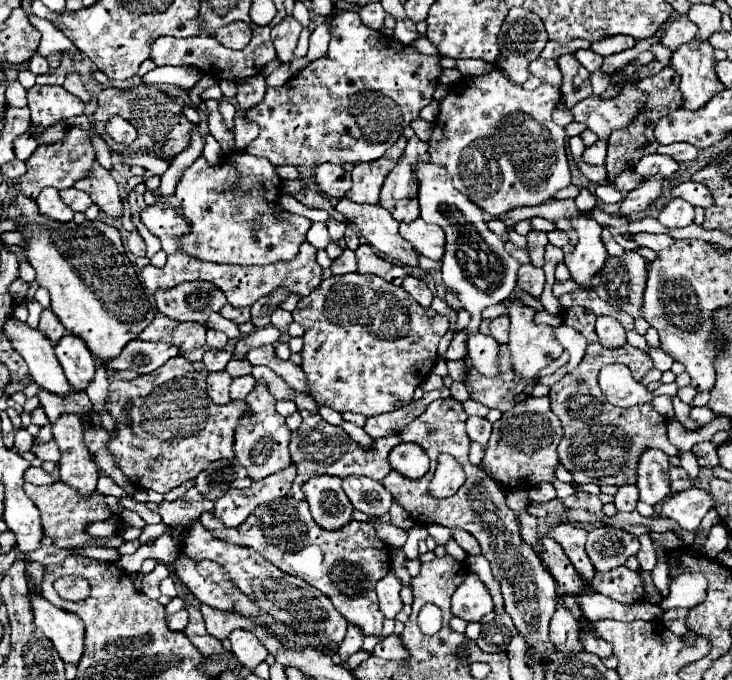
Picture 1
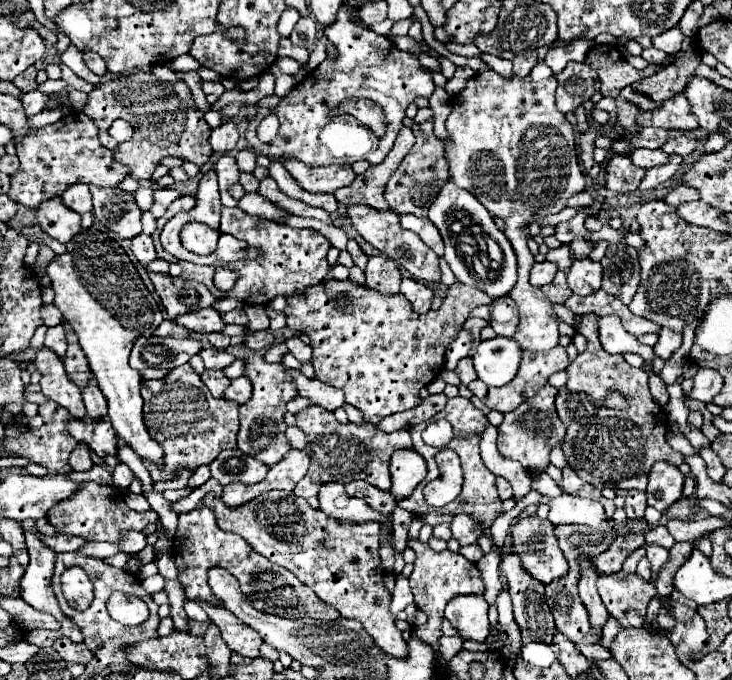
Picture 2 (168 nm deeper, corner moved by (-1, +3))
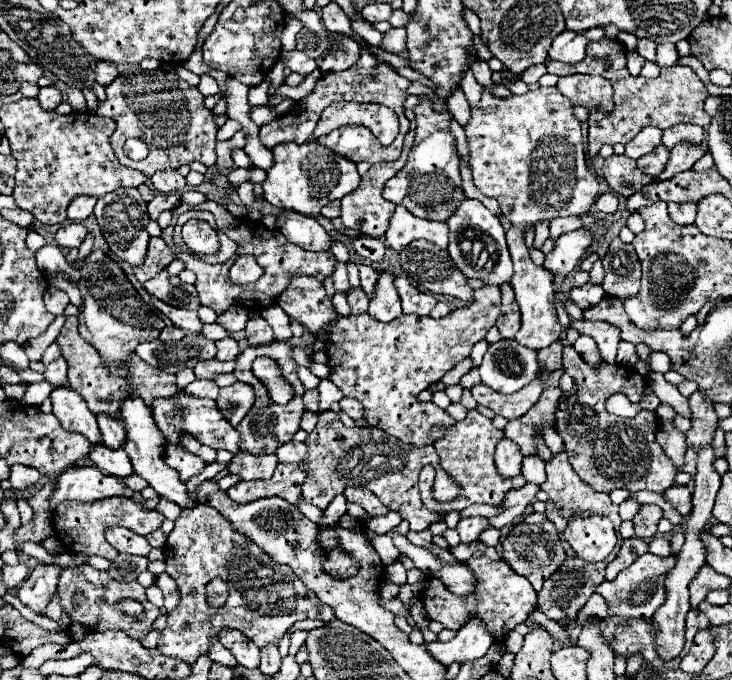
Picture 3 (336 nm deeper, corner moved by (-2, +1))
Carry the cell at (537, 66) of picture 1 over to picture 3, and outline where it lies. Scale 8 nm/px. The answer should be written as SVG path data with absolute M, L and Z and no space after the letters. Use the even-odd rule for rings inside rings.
M591 28L583 34L565 30L553 40L553 46L549 48L549 58L565 62L565 64L577 64L585 58L587 44L593 40L601 40L603 36L605 36L603 28Z

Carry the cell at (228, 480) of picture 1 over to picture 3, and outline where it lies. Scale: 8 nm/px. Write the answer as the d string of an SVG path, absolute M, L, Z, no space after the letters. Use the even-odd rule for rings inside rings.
M237 452L233 460L227 464L229 474L239 476L241 480L267 480L273 476L277 464L277 456L253 456L249 452Z

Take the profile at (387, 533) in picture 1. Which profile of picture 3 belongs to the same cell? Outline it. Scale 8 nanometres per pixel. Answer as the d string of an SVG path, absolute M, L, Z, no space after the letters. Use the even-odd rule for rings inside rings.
M475 516L475 518L461 518L459 524L457 524L457 532L461 536L461 542L469 544L469 542L475 542L479 540L481 532L485 528L489 528L491 522L489 518L483 518L483 516Z

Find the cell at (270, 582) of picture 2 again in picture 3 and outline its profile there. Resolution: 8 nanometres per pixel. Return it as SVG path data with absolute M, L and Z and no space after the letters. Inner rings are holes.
M197 504L183 508L175 520L175 528L167 538L167 574L177 582L181 604L175 612L167 614L167 626L159 638L159 652L183 662L193 664L199 656L207 654L209 636L217 636L223 628L241 630L259 648L279 644L283 634L299 620L315 618L329 622L335 618L333 610L325 606L305 584L291 572L291 568L273 562L257 548L247 536L237 534L215 508ZM213 578L229 582L229 598L225 606L213 608L207 602L205 586Z

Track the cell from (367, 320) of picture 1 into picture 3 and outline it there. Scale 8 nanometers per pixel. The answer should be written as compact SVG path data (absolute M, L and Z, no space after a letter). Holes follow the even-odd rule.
M295 276L289 288L279 296L277 304L291 320L303 324L313 336L319 338L319 332L325 332L323 342L327 366L331 370L329 380L345 396L363 404L365 420L371 426L381 428L401 442L423 446L435 442L429 436L433 426L451 426L455 420L433 402L419 402L419 392L439 382L447 370L471 354L475 342L485 338L487 328L491 328L501 314L501 292L499 286L483 286L475 290L475 298L469 304L439 320L431 316L401 314L383 324L369 314L337 314L319 280L311 276Z

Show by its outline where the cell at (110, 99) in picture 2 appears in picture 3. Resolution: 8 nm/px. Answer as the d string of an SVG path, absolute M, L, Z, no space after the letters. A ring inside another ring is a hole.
M129 66L123 70L107 88L107 98L95 108L97 116L109 116L117 122L117 130L111 134L111 146L123 166L141 170L151 178L159 170L179 168L191 164L193 160L213 166L215 144L217 144L217 124L213 122L211 110L203 104L203 94L189 86L177 76L175 70L141 70L139 66ZM127 138L139 138L149 146L149 156L141 162L133 162L123 154L123 144Z

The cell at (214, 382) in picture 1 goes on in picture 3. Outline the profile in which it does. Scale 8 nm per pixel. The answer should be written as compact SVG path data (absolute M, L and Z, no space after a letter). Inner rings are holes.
M195 380L191 382L185 392L193 394L193 396L203 396L203 398L211 398L211 400L217 400L219 396L219 386L215 384L215 380Z

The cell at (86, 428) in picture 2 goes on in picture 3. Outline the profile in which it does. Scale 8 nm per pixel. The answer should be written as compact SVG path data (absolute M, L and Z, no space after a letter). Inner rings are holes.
M93 444L91 446L91 462L101 470L111 476L125 478L133 472L131 460L123 448L107 448L105 444Z

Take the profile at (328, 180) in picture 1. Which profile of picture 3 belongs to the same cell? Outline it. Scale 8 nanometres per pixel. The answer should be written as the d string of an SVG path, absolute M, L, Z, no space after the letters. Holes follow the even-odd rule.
M283 142L273 148L275 164L267 170L267 180L263 182L263 198L277 206L301 212L305 216L317 216L323 206L331 200L339 200L359 186L359 172L351 160L311 142L311 144L291 144Z

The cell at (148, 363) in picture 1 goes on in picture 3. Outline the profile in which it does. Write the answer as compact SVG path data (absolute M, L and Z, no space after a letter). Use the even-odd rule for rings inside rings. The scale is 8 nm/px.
M187 334L183 340L177 342L163 342L163 340L153 340L139 344L135 354L155 366L155 368L167 368L167 372L177 374L179 370L185 368L195 368L197 362L215 358L215 342L207 340L201 334Z

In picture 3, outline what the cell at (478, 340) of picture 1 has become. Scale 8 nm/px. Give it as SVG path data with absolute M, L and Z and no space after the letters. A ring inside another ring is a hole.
M499 340L491 344L479 366L483 384L501 394L517 392L531 380L531 376L535 376L535 372L539 372L537 352L523 348L515 340ZM513 364L519 366L519 372L513 370Z

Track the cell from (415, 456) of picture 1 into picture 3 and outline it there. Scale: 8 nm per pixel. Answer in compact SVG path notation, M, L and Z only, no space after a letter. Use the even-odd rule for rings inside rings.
M389 512L387 516L371 518L371 520L367 522L367 528L369 528L371 532L375 532L375 534L385 534L385 532L389 532L391 528L399 526L399 522L401 522L399 512Z

